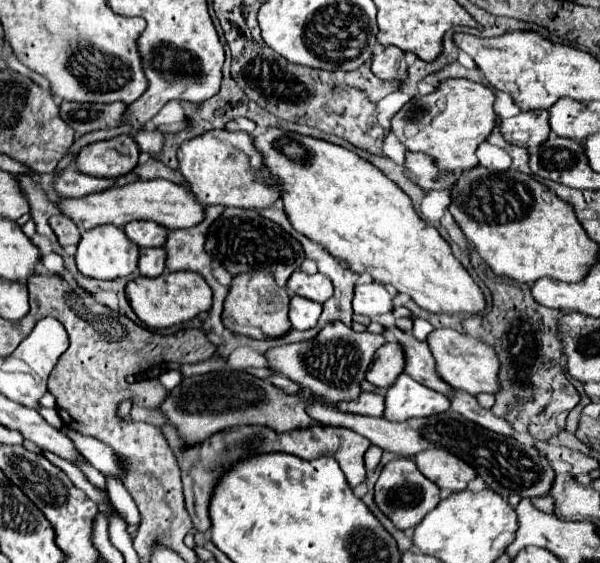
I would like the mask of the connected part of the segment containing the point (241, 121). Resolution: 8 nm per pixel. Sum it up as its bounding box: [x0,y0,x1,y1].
[225,117,256,134]

